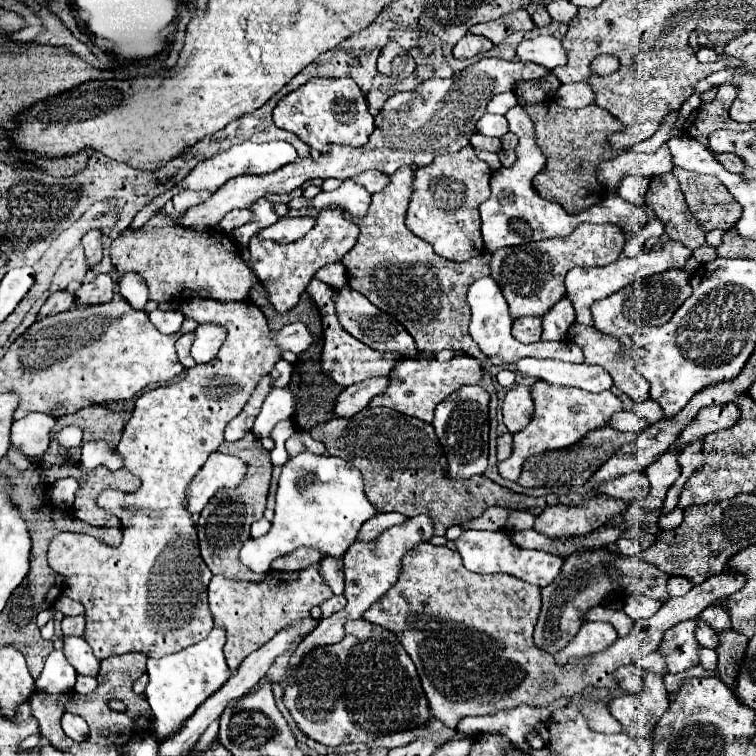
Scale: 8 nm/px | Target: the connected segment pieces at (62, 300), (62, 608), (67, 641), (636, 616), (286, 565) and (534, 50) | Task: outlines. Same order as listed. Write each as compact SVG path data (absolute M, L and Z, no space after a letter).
M55 292L53 296L47 298L47 302L41 306L39 314L37 314L37 320L43 320L45 316L53 316L53 314L59 314L59 312L67 312L75 306L75 300L73 300L73 294L69 292Z
M59 596L59 600L55 602L55 608L59 610L59 612L63 612L65 616L75 616L75 614L83 614L85 612L85 608L83 608L83 604L81 602L77 602L77 600L71 600L69 596Z
M65 636L63 638L63 652L65 652L65 658L69 660L69 664L77 670L77 674L97 676L99 660L91 652L91 646L85 642L85 638Z
M629 596L627 602L625 602L625 612L635 620L645 620L645 618L651 618L657 610L661 608L661 602L659 600L653 600L653 598L647 598L647 596Z
M301 546L293 552L289 552L287 556L281 556L277 560L273 560L271 570L283 570L283 572L293 572L293 570L301 570L307 568L311 564L317 564L319 560L323 560L323 554L319 548L307 548Z
M537 36L533 40L521 42L517 48L517 58L535 62L547 70L555 70L557 66L567 64L567 52L553 36Z

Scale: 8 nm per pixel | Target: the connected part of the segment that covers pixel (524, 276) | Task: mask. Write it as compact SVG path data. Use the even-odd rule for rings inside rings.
M581 224L565 238L549 238L493 252L491 278L499 284L513 318L543 316L565 296L565 274L575 266L607 266L623 252L627 238L615 224Z

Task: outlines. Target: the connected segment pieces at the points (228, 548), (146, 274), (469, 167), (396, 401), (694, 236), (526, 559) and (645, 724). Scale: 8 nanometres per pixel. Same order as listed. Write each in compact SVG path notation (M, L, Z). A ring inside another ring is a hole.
M245 434L237 442L223 442L219 446L219 452L223 454L233 454L241 458L247 464L247 474L243 482L233 488L233 490L221 490L217 492L209 504L203 508L199 520L197 520L197 534L199 534L199 546L201 546L201 558L209 566L213 574L223 574L227 578L235 580L263 580L263 574L251 572L247 566L239 562L239 550L243 542L249 538L249 528L255 520L263 518L265 510L265 500L269 492L269 482L271 482L271 458L269 452L261 446L259 438L255 434Z
M157 212L147 224L121 232L111 244L111 262L117 272L115 282L127 272L141 274L155 302L183 302L191 298L245 300L251 284L259 282L251 268L241 260L235 242L225 234L197 232L169 222Z
M473 146L463 148L457 154L443 154L427 168L419 168L413 174L413 196L405 216L407 228L429 242L433 250L453 262L465 262L483 252L479 204L489 198L489 180L493 170L481 162Z
M455 354L449 362L423 362L423 360L411 360L405 358L397 362L397 366L389 374L389 386L383 394L375 396L369 406L385 406L391 410L397 410L407 416L415 416L423 422L433 422L435 406L445 400L451 392L459 390L465 384L479 384L481 380L481 366L479 362L473 362L467 354Z
M673 174L653 178L645 200L663 222L669 240L681 242L691 250L703 244L705 232L699 228L699 224L695 224L695 218L691 216L691 210L687 208L685 196L679 190L679 182Z
M465 530L459 540L455 542L459 548L459 554L463 558L463 566L471 572L479 574L493 574L493 572L507 572L515 578L521 578L523 582L531 582L539 588L551 584L555 576L561 572L563 562L547 552L539 550L523 550L513 546L509 530L497 530L497 532L481 532L481 530Z
M651 672L645 674L645 692L641 696L622 695L611 702L611 714L623 726L623 732L635 740L647 738L653 726L669 708L669 696L663 680Z

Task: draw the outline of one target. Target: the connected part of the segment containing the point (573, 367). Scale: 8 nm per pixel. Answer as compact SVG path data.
M519 360L515 370L551 384L575 386L587 392L603 392L613 386L607 370L589 364L569 364L561 360Z

